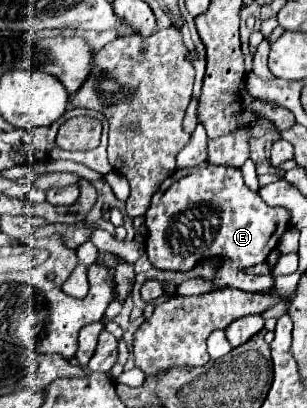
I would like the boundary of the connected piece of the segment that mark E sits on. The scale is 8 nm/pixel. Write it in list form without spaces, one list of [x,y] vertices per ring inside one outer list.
[[[202,162],[192,168],[184,168],[168,176],[158,192],[152,198],[152,204],[146,212],[146,252],[150,262],[160,270],[192,270],[200,260],[204,258],[220,258],[222,266],[214,278],[214,288],[226,288],[236,286],[240,290],[260,290],[266,292],[274,285],[271,275],[251,275],[244,271],[246,266],[254,266],[258,262],[266,262],[266,256],[272,248],[276,248],[282,232],[286,228],[280,228],[280,220],[290,220],[288,208],[282,206],[268,206],[258,196],[258,192],[252,192],[244,180],[242,172],[236,166],[216,166]]]

